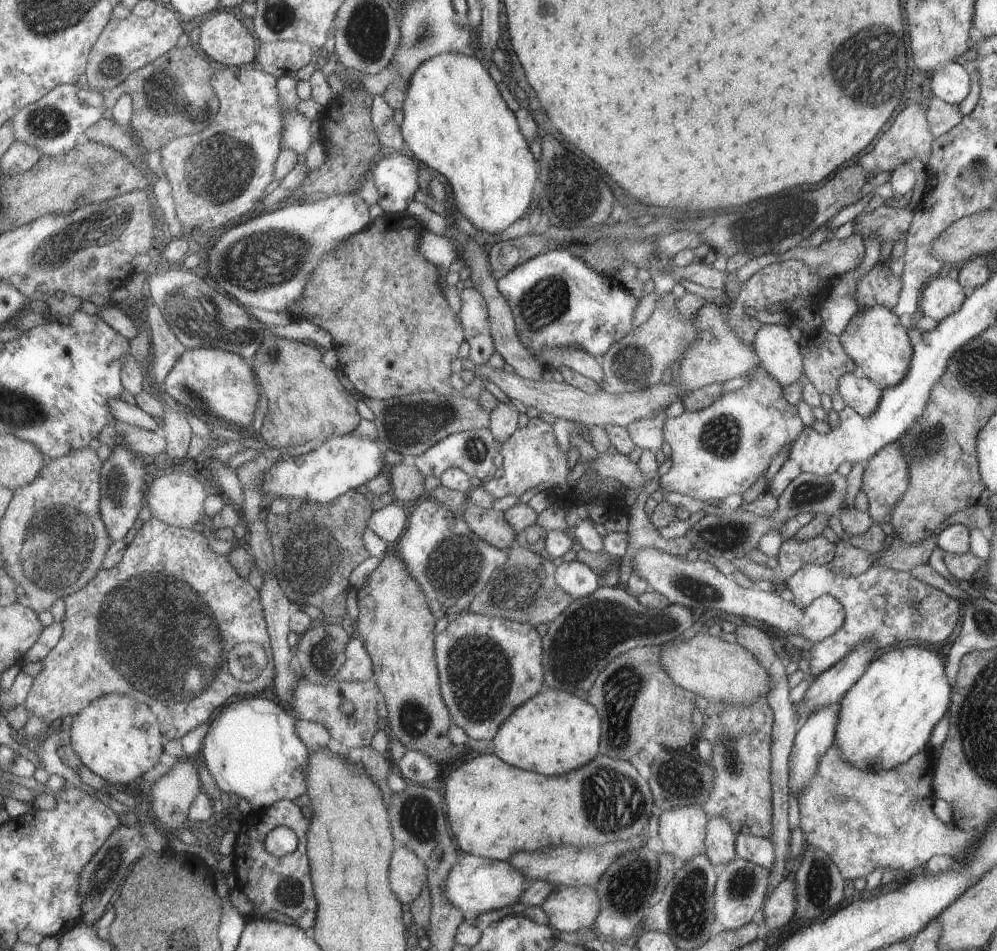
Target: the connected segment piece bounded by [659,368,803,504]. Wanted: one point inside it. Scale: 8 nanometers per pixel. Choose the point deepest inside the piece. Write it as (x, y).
(717, 453)

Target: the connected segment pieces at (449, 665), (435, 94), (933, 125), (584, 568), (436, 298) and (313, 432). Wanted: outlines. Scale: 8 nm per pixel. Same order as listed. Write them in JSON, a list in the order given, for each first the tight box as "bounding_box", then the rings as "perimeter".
[{"bounding_box":[437,612,547,740],"perimeter":[[[463,612],[459,618],[453,618],[447,626],[447,632],[441,632],[437,634],[437,662],[439,662],[439,672],[441,672],[441,688],[443,688],[443,696],[445,696],[445,702],[447,706],[451,708],[451,714],[455,718],[455,724],[461,726],[465,730],[465,734],[473,740],[495,740],[499,736],[499,730],[503,728],[503,724],[523,706],[527,704],[531,698],[539,696],[539,692],[543,692],[543,684],[547,682],[545,680],[545,638],[541,638],[541,634],[537,632],[535,626],[531,624],[521,624],[521,622],[513,622],[513,620],[503,620],[503,618],[491,618],[491,616],[483,616],[483,614],[477,614],[477,612]]]},{"bounding_box":[403,54,539,236],"perimeter":[[[443,54],[443,56],[437,56],[437,58],[429,60],[429,62],[425,62],[415,72],[415,76],[411,78],[411,84],[409,84],[409,90],[407,90],[407,102],[405,102],[405,110],[403,110],[403,136],[405,136],[405,140],[407,140],[409,148],[411,148],[411,156],[417,158],[419,164],[431,166],[433,170],[437,170],[439,174],[443,174],[449,180],[449,186],[451,186],[451,190],[455,194],[455,210],[461,216],[465,216],[473,224],[473,228],[477,232],[481,232],[483,236],[501,234],[511,224],[515,224],[519,218],[527,218],[527,212],[529,212],[531,204],[535,202],[533,194],[535,194],[535,184],[537,184],[537,178],[539,178],[537,160],[533,156],[531,142],[527,142],[525,136],[519,130],[515,112],[511,112],[511,108],[507,106],[507,102],[503,100],[503,96],[501,96],[501,92],[497,88],[497,74],[495,74],[495,70],[489,68],[483,60],[473,58],[473,56],[465,56],[465,54]]]},{"bounding_box":[925,98,963,138],"perimeter":[[[939,98],[929,100],[929,108],[925,110],[925,116],[927,116],[931,138],[945,136],[949,130],[953,130],[963,120],[959,106],[951,106]]]},{"bounding_box":[557,560,601,600],"perimeter":[[[577,560],[557,564],[557,582],[575,600],[589,598],[601,588],[595,570],[591,570],[587,564],[581,564]]]},{"bounding_box":[291,214,467,400],"perimeter":[[[383,214],[379,218],[379,222],[371,224],[367,230],[363,230],[361,234],[353,236],[345,246],[341,246],[337,252],[325,256],[321,268],[317,268],[315,276],[311,278],[309,282],[309,288],[307,288],[307,300],[299,302],[291,316],[295,320],[303,318],[303,320],[309,320],[309,322],[315,322],[317,326],[325,328],[327,332],[333,334],[335,338],[335,346],[337,346],[337,354],[339,354],[339,362],[343,366],[343,372],[347,374],[349,382],[355,386],[355,390],[359,394],[363,394],[365,398],[371,398],[371,400],[387,400],[387,398],[393,398],[393,396],[401,396],[403,394],[417,394],[417,392],[439,392],[439,394],[445,394],[445,396],[451,396],[455,392],[455,388],[451,388],[449,384],[449,376],[451,376],[451,362],[459,356],[459,346],[467,340],[467,334],[465,334],[465,326],[463,326],[463,318],[457,318],[461,314],[455,314],[453,312],[453,306],[449,302],[449,298],[445,296],[445,292],[441,292],[439,284],[437,284],[437,268],[433,262],[429,262],[417,248],[419,244],[419,236],[421,236],[421,220],[417,218],[411,218],[407,214]]]},{"bounding_box":[255,330,363,450],"perimeter":[[[267,330],[255,360],[259,386],[265,386],[263,390],[269,398],[269,414],[263,420],[259,436],[269,448],[283,450],[313,440],[327,442],[335,436],[353,434],[361,426],[363,418],[357,412],[357,398],[345,390],[337,372],[323,364],[321,348],[281,338]]]}]

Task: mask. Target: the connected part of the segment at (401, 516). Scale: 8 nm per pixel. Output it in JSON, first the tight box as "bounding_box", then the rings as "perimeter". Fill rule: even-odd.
{"bounding_box":[371,502,409,548],"perimeter":[[[393,502],[393,504],[377,510],[375,516],[371,518],[371,530],[377,532],[383,540],[387,540],[393,548],[405,536],[407,528],[409,528],[407,514],[399,502]]]}

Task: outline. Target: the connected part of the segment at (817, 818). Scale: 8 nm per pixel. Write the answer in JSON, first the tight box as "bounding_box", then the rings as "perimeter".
{"bounding_box":[797,746,977,880],"perimeter":[[[831,746],[815,768],[815,776],[797,792],[799,804],[799,828],[803,838],[813,848],[823,850],[839,868],[843,880],[855,880],[859,876],[871,874],[875,868],[893,868],[907,874],[915,874],[925,868],[925,862],[933,854],[945,854],[951,858],[965,858],[967,852],[977,842],[977,832],[951,832],[945,822],[933,814],[933,758],[927,748],[917,756],[911,756],[905,764],[891,770],[861,770],[839,758],[839,750]]]}

